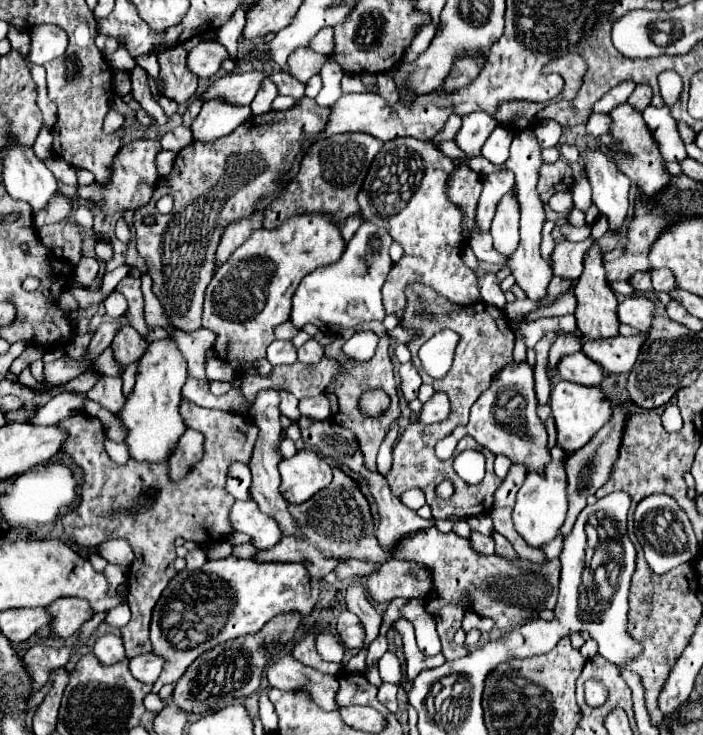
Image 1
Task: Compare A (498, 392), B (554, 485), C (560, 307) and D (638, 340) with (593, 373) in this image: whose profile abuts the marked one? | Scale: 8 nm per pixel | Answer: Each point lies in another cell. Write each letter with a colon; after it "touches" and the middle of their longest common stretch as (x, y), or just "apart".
A: apart
B: apart
C: apart
D: touches (592, 359)

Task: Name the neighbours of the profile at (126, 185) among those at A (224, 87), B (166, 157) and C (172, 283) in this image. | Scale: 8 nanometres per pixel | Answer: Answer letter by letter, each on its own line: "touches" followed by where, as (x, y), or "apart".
A: apart
B: touches (157, 165)
C: touches (150, 198)

